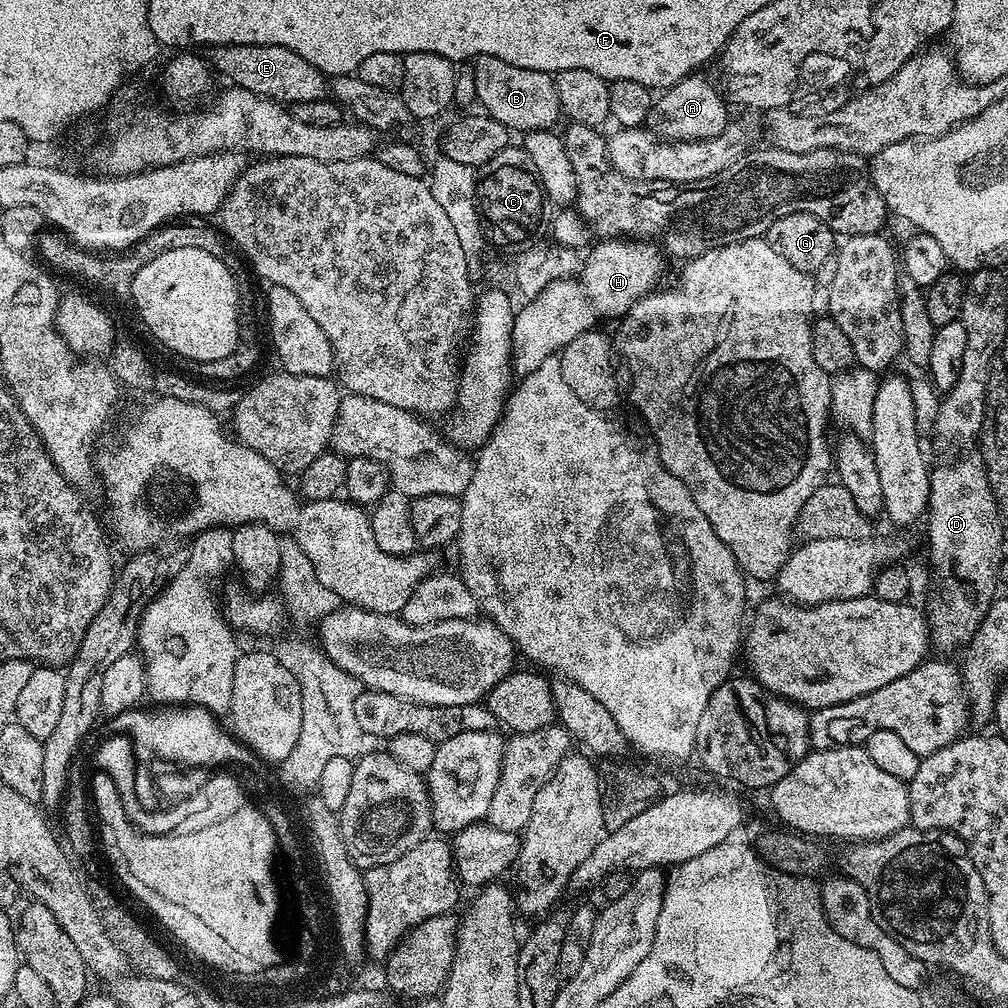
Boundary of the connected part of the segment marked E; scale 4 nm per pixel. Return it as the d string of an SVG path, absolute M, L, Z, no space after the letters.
M214 44L207 49L206 59L209 68L217 77L225 76L229 85L245 88L274 100L285 106L296 103L323 100L329 95L330 88L325 77L306 58L294 50L273 44Z

